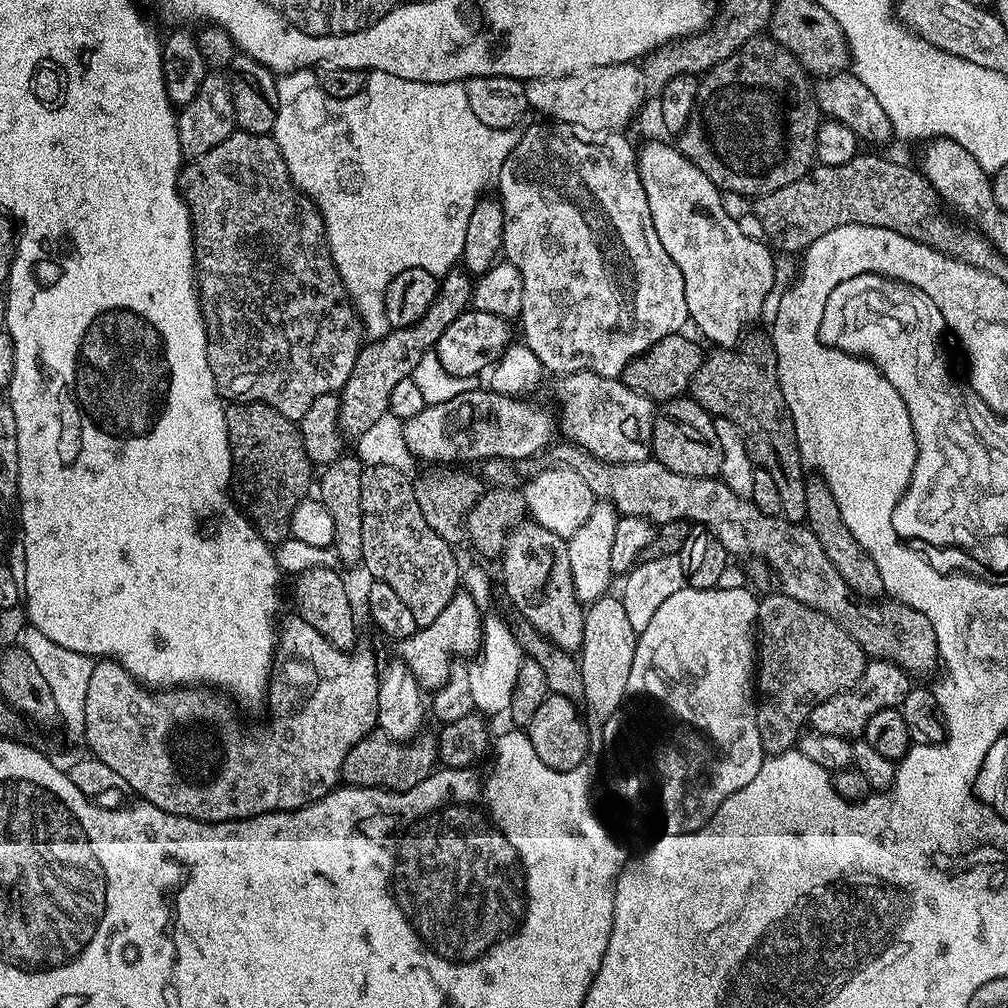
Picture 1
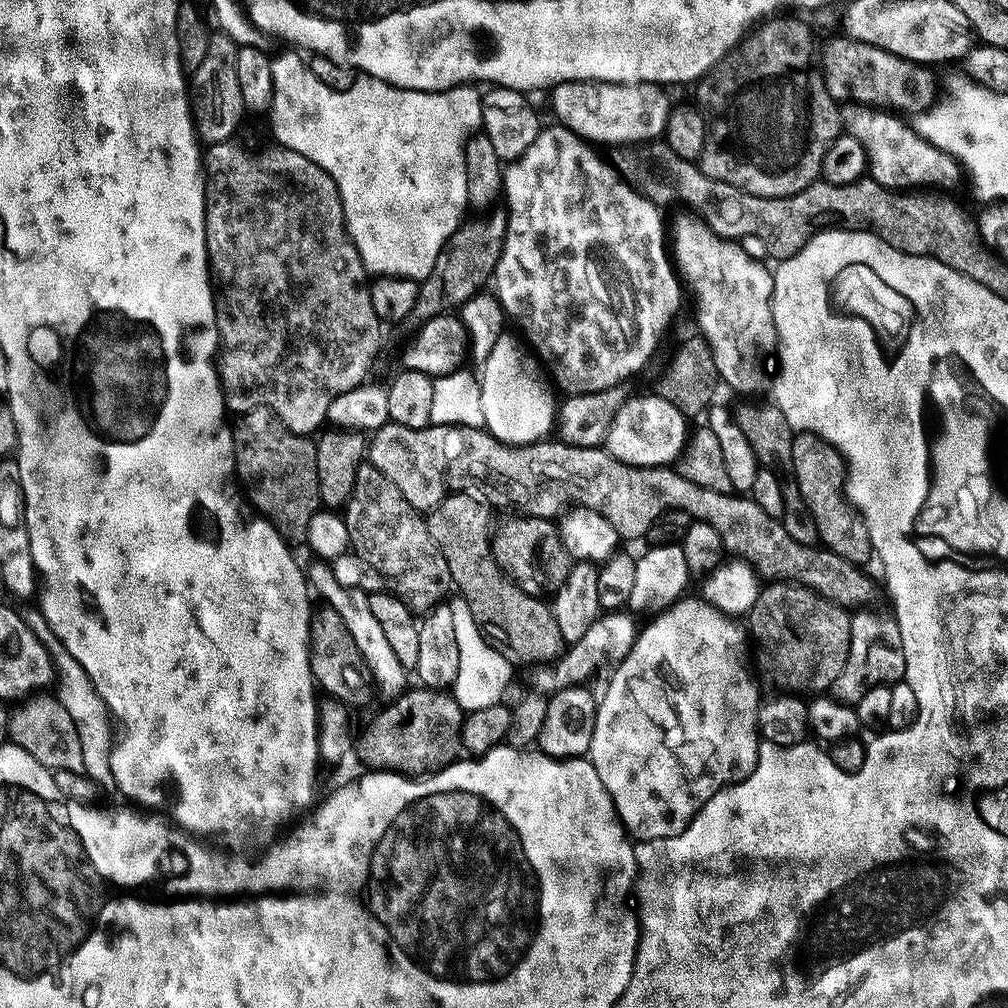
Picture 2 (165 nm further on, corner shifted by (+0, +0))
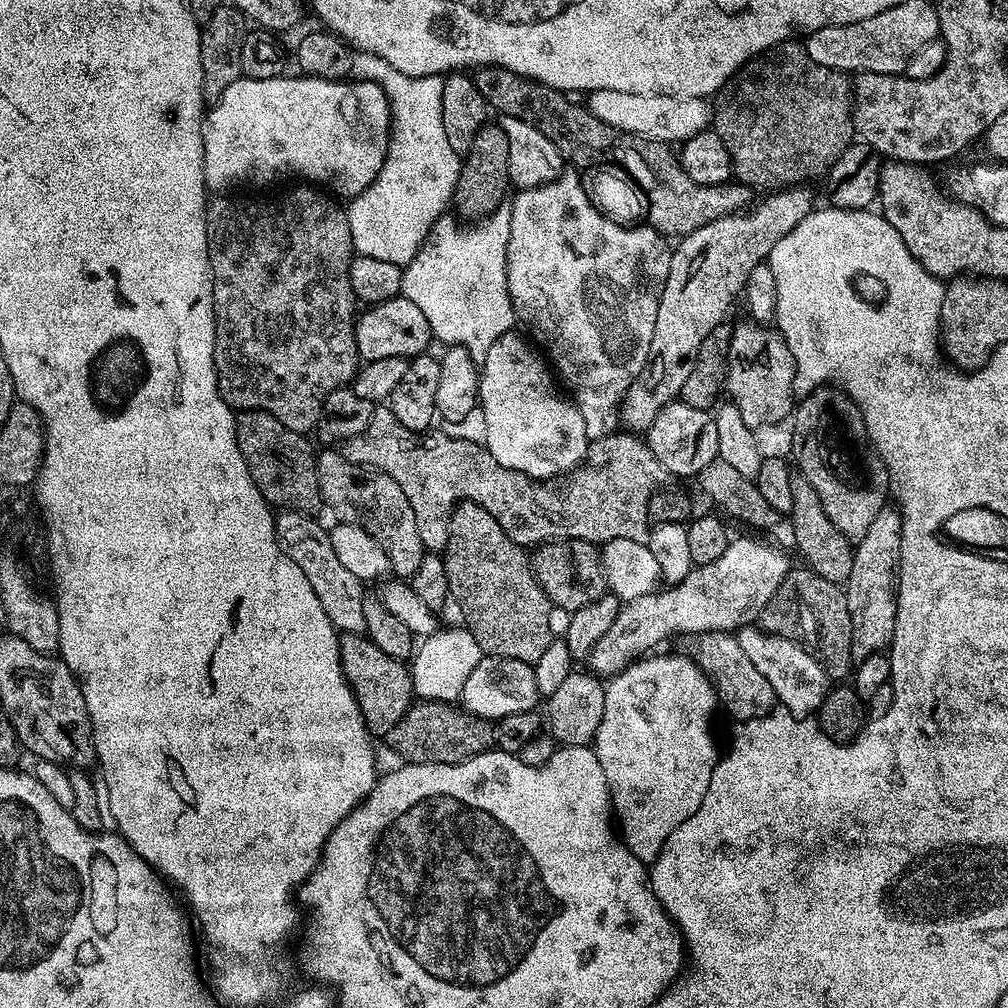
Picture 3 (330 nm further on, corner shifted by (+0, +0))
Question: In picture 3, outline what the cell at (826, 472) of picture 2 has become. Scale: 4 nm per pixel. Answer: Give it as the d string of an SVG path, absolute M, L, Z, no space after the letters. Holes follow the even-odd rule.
M839 386L815 388L795 405L791 424L793 432L791 459L799 475L804 476L806 482L814 486L818 498L822 498L822 510L826 510L826 518L830 518L830 522L834 522L834 526L838 526L838 530L848 540L853 542L861 540L866 530L870 530L874 518L878 518L878 514L889 503L890 474L868 438L864 419L860 417L860 407L853 404L848 399L848 393Z

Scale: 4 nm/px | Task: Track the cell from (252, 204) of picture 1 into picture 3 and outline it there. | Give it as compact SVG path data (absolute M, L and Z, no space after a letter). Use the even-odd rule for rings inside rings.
M296 186L277 200L235 200L232 194L216 194L209 199L206 222L208 223L208 257L212 271L212 293L214 294L214 318L216 319L216 381L220 396L233 410L257 408L274 414L282 426L301 434L315 429L320 417L325 415L324 403L332 391L351 385L358 373L356 355L356 322L358 301L350 286L350 262L354 255L348 213L339 208L327 191L316 186Z

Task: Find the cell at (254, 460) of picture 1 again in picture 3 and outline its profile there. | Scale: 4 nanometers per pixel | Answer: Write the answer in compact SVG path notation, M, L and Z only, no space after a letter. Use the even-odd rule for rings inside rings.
M245 408L236 416L236 441L238 442L238 450L242 450L242 458L246 458L246 466L250 470L250 474L254 478L254 482L258 486L260 493L268 499L268 503L276 510L287 510L289 512L303 512L305 514L315 513L316 507L321 507L320 487L318 486L318 470L316 469L317 453L312 452L312 448L307 444L305 437L301 433L290 430L286 426L282 426L282 422L278 422L278 418L274 418L274 414L263 412L257 408Z

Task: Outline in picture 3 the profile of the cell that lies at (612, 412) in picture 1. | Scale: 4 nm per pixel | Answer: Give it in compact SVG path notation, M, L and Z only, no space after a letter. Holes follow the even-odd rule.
M683 402L667 404L654 418L646 433L648 449L662 462L662 466L673 477L699 477L710 462L714 462L720 455L718 450L718 428L716 417L711 411L695 408Z

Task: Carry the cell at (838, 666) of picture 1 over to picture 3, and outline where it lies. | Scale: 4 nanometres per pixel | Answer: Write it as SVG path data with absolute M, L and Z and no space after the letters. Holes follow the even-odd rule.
M807 566L793 567L774 590L770 602L759 614L758 624L765 633L795 640L810 653L813 661L833 681L840 682L854 668L852 623L848 597L841 585L822 578Z

